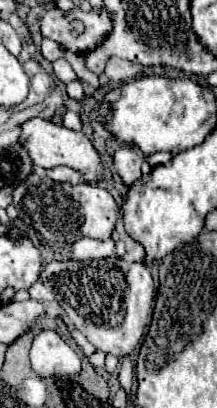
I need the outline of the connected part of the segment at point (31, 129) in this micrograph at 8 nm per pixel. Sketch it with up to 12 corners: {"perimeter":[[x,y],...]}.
{"perimeter":[[41,117],[21,125],[35,165],[67,165],[85,183],[103,179],[93,143]]}

